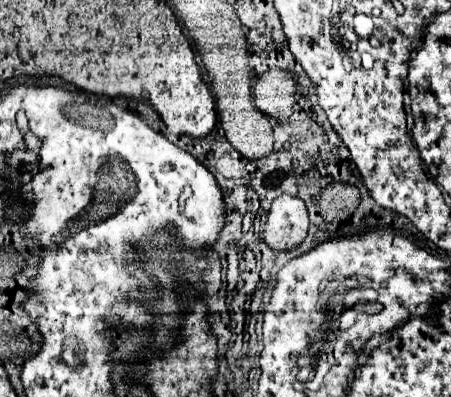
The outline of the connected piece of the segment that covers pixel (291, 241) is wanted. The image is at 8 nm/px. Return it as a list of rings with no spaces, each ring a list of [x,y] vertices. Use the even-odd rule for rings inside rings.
[[[279,196],[273,200],[267,224],[265,224],[265,242],[277,250],[293,250],[297,248],[309,230],[307,208],[301,198],[295,196]]]

